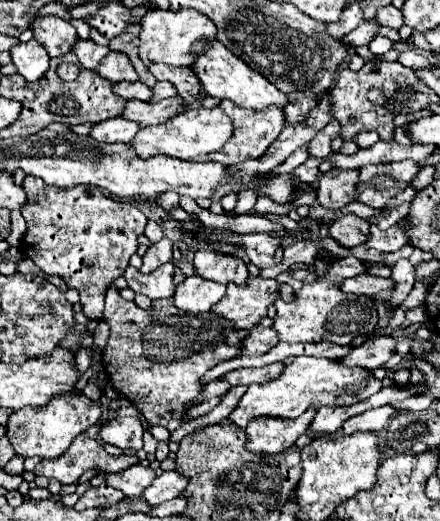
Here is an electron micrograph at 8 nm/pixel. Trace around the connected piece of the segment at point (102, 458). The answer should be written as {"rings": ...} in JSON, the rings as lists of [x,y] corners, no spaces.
{"rings":[[[82,433],[72,441],[72,447],[68,447],[68,451],[58,459],[42,459],[36,465],[34,475],[44,475],[48,479],[58,479],[62,485],[70,485],[76,483],[86,471],[102,469],[100,475],[90,479],[90,483],[96,487],[104,483],[104,475],[108,471],[122,471],[124,467],[136,463],[136,455],[110,455],[104,451],[102,445]]]}

